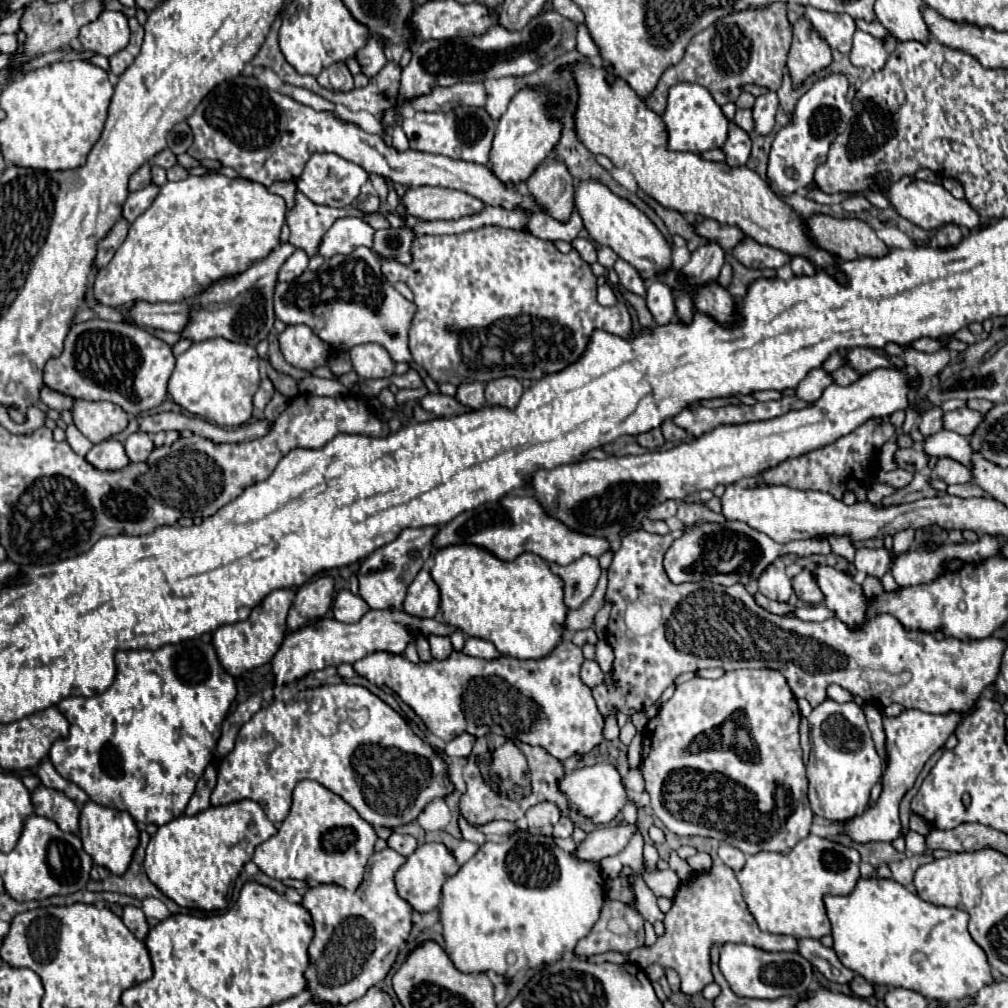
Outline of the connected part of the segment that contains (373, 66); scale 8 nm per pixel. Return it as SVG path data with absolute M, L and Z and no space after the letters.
M368 39L368 43L356 53L356 61L360 63L362 73L366 77L374 77L386 65L384 49L380 47L380 43L376 39Z

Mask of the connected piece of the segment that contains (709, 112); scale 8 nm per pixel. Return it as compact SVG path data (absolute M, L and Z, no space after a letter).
M678 83L670 87L668 105L662 115L668 131L668 143L672 151L704 153L708 149L720 149L728 137L728 119L720 105L712 99L710 91L696 83Z

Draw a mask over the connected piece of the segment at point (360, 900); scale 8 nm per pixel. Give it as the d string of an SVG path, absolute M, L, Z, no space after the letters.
M386 847L368 859L364 881L352 897L342 897L338 885L316 885L304 893L302 907L308 909L314 921L314 939L308 947L310 967L304 977L314 1003L348 1005L392 969L398 949L412 929L412 907L398 897L394 887L394 873L404 861L402 855Z

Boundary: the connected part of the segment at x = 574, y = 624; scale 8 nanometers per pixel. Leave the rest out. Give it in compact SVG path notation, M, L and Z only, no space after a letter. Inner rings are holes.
M586 601L584 605L580 605L578 609L572 609L566 621L566 627L570 631L580 631L580 629L590 629L594 625L594 615L596 611L602 607L602 601Z

